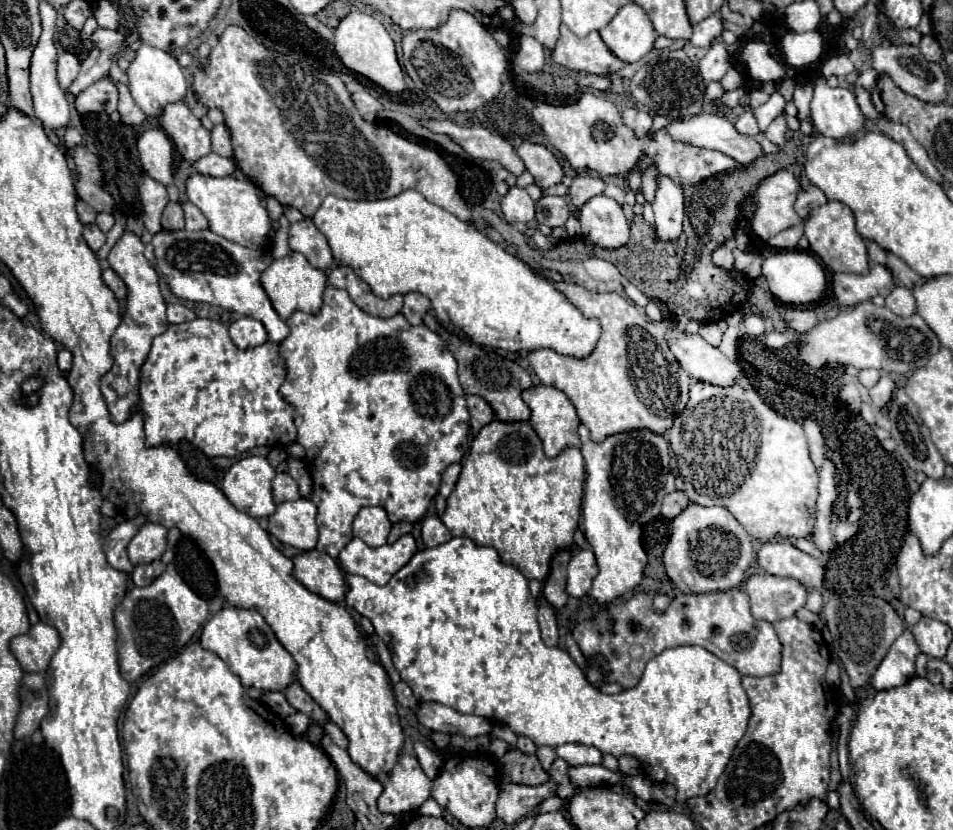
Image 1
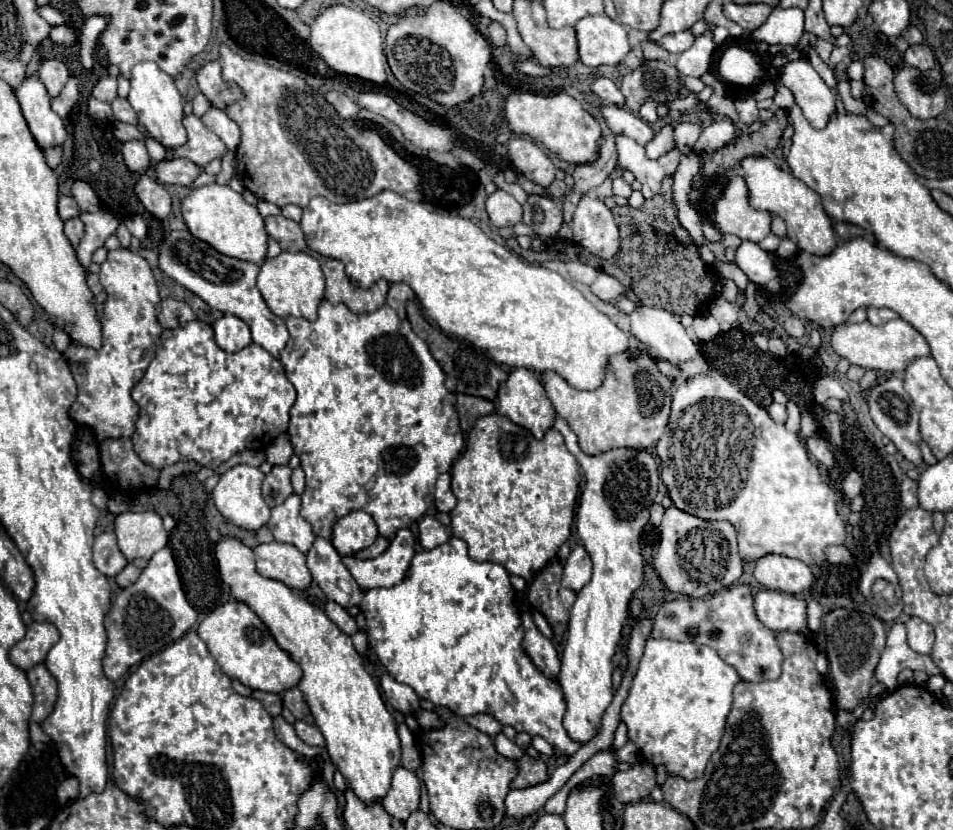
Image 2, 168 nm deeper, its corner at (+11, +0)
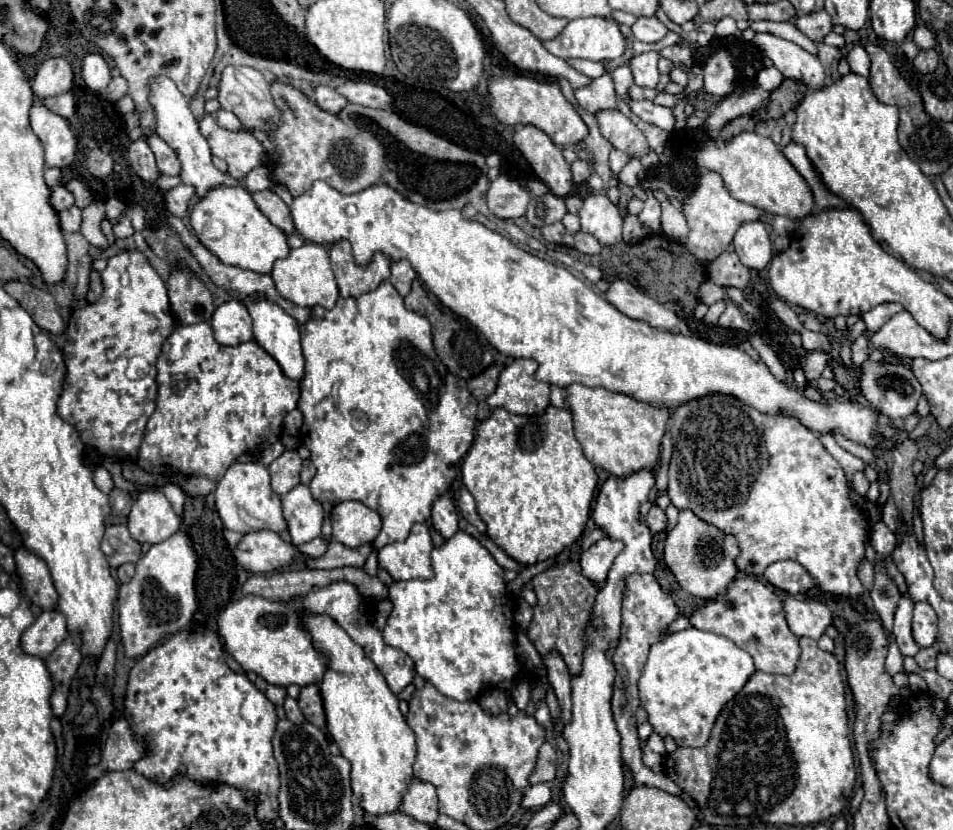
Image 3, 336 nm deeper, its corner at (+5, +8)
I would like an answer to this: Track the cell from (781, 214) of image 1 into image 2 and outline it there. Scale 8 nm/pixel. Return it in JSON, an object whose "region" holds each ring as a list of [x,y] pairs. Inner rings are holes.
{"region":[[[741,171],[731,173],[723,197],[715,203],[713,221],[721,233],[735,233],[741,239],[761,241],[771,229],[773,215],[749,203],[749,189]]]}

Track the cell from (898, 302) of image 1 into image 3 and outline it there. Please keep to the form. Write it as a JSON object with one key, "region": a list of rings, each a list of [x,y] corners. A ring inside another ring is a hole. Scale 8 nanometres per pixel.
{"region":[[[881,303],[881,305],[873,307],[873,309],[869,309],[867,313],[863,313],[861,317],[867,323],[867,329],[871,333],[875,333],[875,331],[879,331],[899,311],[903,311],[901,303]]]}

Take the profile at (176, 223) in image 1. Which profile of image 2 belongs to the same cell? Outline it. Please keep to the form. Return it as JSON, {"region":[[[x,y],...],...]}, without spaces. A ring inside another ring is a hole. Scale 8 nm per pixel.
{"region":[[[143,173],[139,177],[139,181],[135,183],[135,193],[141,199],[143,207],[151,215],[155,215],[157,219],[167,219],[169,217],[169,213],[171,213],[171,195],[161,183],[155,183],[153,179],[149,179]]]}

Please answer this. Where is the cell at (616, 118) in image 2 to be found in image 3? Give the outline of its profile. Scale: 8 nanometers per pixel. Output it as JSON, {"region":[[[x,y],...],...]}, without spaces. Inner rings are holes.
{"region":[[[605,73],[599,79],[593,79],[591,87],[583,87],[575,91],[575,99],[579,103],[579,107],[595,113],[599,111],[599,107],[615,107],[615,89],[613,89],[613,77],[609,73]]]}

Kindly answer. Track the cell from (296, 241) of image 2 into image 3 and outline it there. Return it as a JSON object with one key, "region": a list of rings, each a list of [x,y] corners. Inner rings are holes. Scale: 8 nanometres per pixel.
{"region":[[[271,189],[265,191],[255,191],[251,193],[255,205],[259,207],[259,211],[279,229],[283,229],[285,233],[293,233],[295,227],[291,227],[291,219],[287,219],[287,205],[281,201],[279,195],[275,195]]]}

